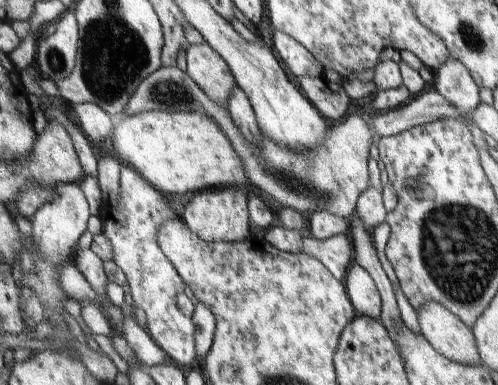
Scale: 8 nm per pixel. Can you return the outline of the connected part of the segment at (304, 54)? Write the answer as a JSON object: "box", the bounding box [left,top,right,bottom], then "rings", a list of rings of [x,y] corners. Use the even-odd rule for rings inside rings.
{"box":[269,29,324,78],"rings":[[[276,29],[269,39],[270,45],[275,47],[281,60],[287,64],[287,68],[298,78],[312,76],[323,77],[324,66],[317,57],[296,38],[290,34]]]}

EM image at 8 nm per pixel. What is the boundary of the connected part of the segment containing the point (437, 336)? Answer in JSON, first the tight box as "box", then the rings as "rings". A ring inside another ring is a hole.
{"box":[416,303,482,365],"rings":[[[427,303],[416,313],[420,334],[447,360],[462,365],[482,364],[471,327],[447,307]]]}

